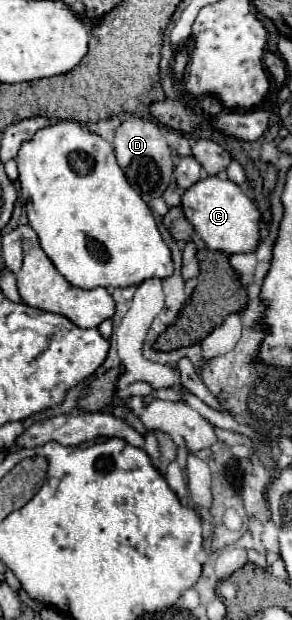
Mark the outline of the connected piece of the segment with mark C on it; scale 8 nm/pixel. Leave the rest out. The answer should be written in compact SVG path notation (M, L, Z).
M209 176L205 180L199 180L189 190L185 190L181 206L187 220L193 224L209 250L219 250L227 256L255 252L261 240L261 212L255 200L249 198L235 182L221 176Z

